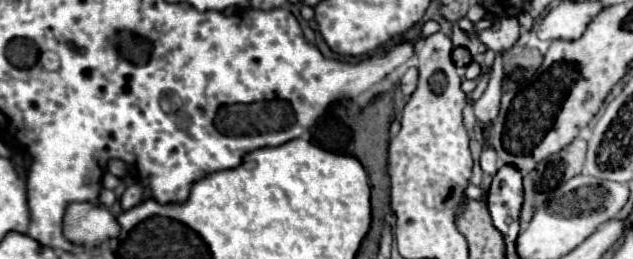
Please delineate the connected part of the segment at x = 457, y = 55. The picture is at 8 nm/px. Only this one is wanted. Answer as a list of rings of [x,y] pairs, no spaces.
[[[456,47],[456,49],[452,51],[452,61],[454,61],[458,67],[466,67],[466,65],[472,63],[472,55],[470,55],[468,49],[464,49],[464,47]]]

